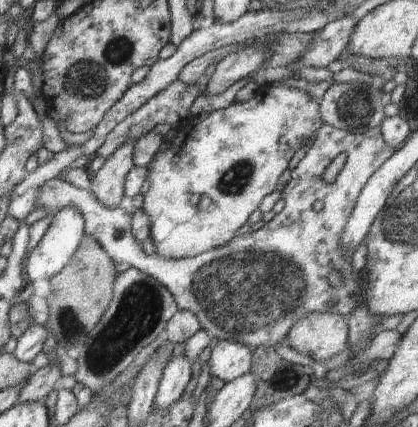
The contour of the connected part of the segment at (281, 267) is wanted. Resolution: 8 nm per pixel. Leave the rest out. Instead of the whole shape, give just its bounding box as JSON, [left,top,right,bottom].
[35,124,395,352]

